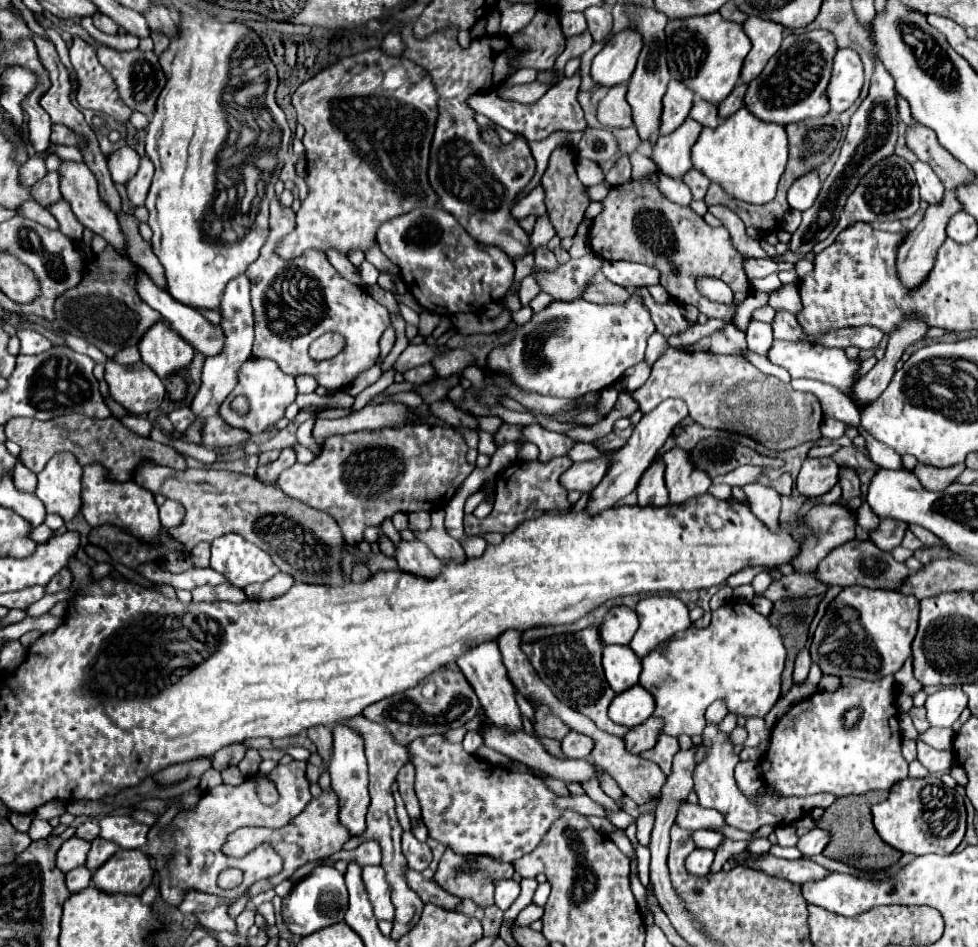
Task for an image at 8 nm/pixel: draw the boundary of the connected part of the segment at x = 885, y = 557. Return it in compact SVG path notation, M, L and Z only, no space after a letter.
M850 541L832 551L826 559L820 561L818 579L828 585L840 585L840 587L850 587L850 585L864 585L872 589L898 589L904 579L908 579L910 569L904 563L898 563L890 553L880 551L872 541Z

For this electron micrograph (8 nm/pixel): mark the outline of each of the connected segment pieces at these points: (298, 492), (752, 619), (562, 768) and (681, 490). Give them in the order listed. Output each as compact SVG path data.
M428 423L332 435L312 463L292 465L278 477L278 483L288 497L336 519L346 543L356 545L362 541L364 527L378 525L396 511L412 513L446 507L454 491L474 471L474 465L466 461L466 451L468 445L456 429Z
M734 599L724 603L720 609L712 611L712 621L708 627L704 629L688 627L682 637L666 641L660 647L656 647L652 653L648 653L642 659L642 673L638 683L652 693L656 701L656 709L652 717L664 721L662 725L664 735L694 737L694 735L702 735L706 727L704 711L716 699L722 699L730 713L744 715L744 717L748 715L764 717L780 697L784 659L786 659L786 649L782 645L780 633L768 623L764 615L754 611L752 605Z
M490 723L490 727L482 733L482 737L484 737L484 743L488 747L492 747L492 749L500 751L502 755L506 755L506 757L510 757L514 761L520 761L520 763L524 763L524 765L528 765L528 767L532 767L532 769L536 769L536 771L552 777L552 779L560 779L566 785L570 785L570 783L580 783L582 785L582 783L586 783L590 779L598 779L598 769L596 769L594 763L590 763L586 759L558 759L558 757L550 755L536 737L532 737L532 735L528 735L524 731L508 733L506 729L500 729L500 727Z
M672 447L662 457L666 465L666 487L670 493L670 503L684 503L690 497L702 495L712 485L712 479L704 475L698 467L688 463L688 449Z

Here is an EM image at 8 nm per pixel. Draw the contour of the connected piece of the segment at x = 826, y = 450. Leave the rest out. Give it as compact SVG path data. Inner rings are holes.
M833 443L826 446L814 446L808 452L808 458L829 457L835 453L840 446Z

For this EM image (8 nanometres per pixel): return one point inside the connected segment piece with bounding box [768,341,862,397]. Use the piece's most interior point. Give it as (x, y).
(831, 366)

